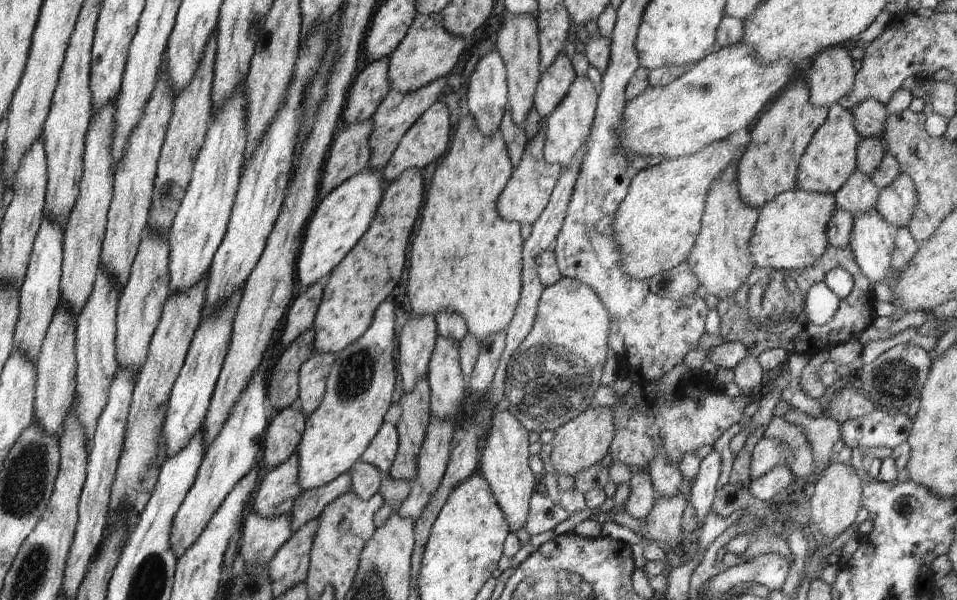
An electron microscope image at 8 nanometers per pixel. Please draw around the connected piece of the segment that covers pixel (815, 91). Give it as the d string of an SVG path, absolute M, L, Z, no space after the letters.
M843 45L828 47L817 54L810 76L810 102L829 107L851 92L855 74L853 58Z

